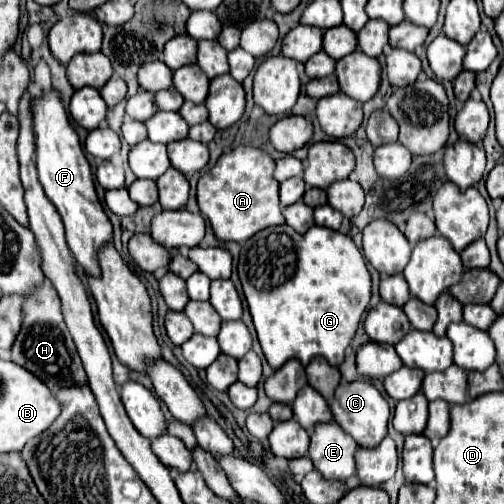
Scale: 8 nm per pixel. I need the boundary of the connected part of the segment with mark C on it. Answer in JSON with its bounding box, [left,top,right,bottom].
[330,379,390,447]

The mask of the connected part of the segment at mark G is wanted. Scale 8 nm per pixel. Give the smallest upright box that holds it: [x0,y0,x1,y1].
[238,223,370,369]

